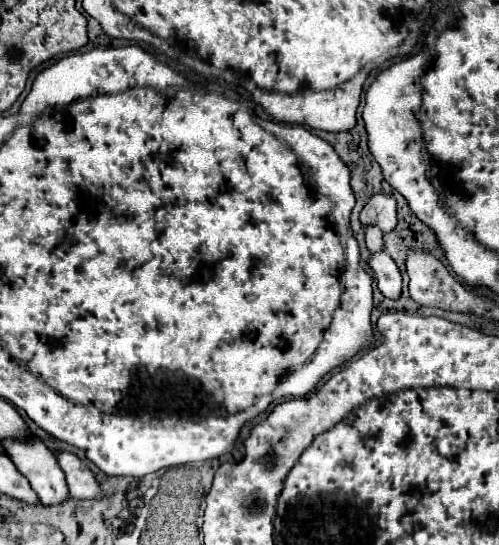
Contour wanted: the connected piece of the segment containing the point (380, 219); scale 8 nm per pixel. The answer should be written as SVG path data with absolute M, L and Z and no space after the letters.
M386 194L372 196L366 202L366 206L362 208L362 212L360 212L360 222L362 222L362 228L376 226L384 234L392 232L396 228L396 224L398 224L396 200L392 196L386 196Z

